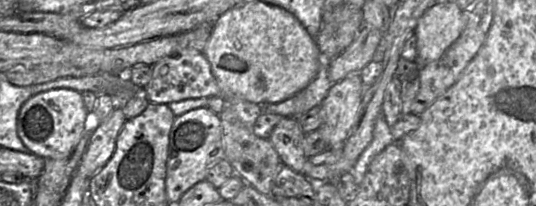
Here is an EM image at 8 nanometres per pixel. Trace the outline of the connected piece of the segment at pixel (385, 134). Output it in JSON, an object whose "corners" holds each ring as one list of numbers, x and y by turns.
{"corners":[[381,113,375,123,372,141,360,154,358,160,351,170,357,186,359,186,363,181,371,161,392,143,397,142,394,141,391,127,387,124,383,114]]}

